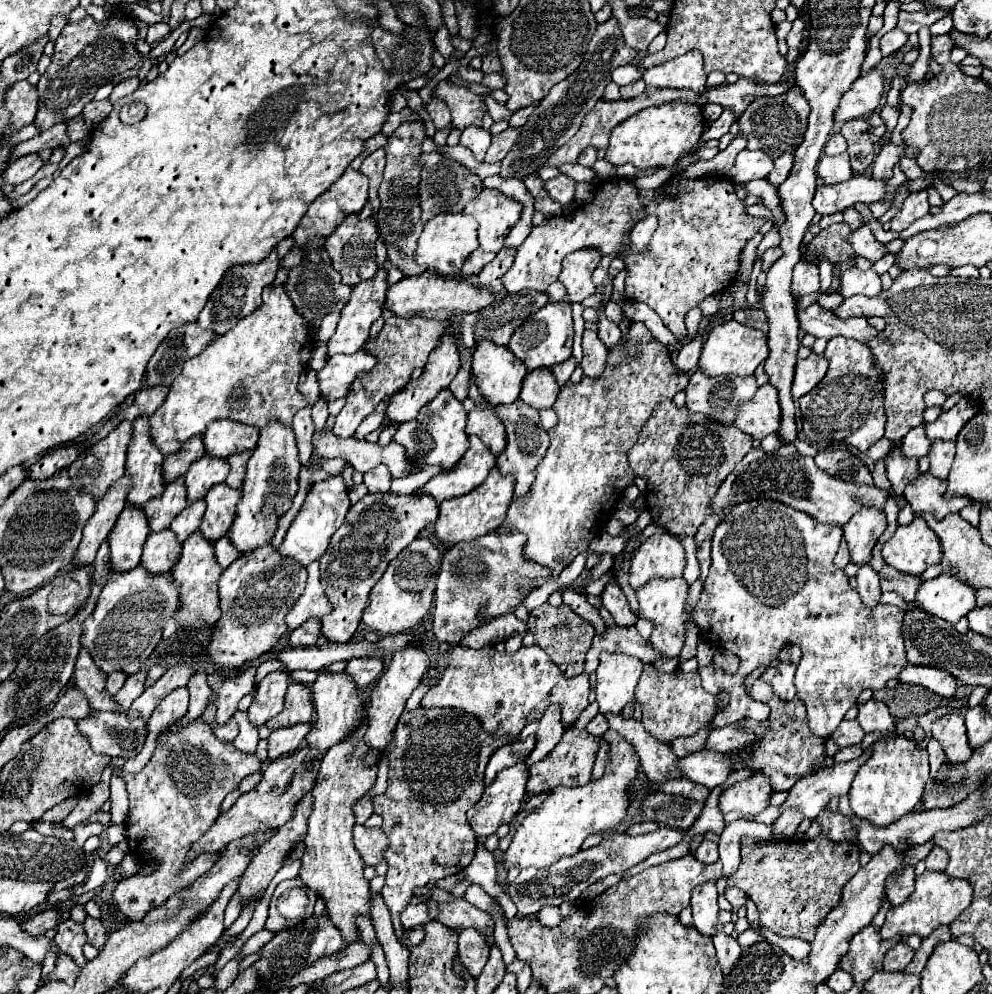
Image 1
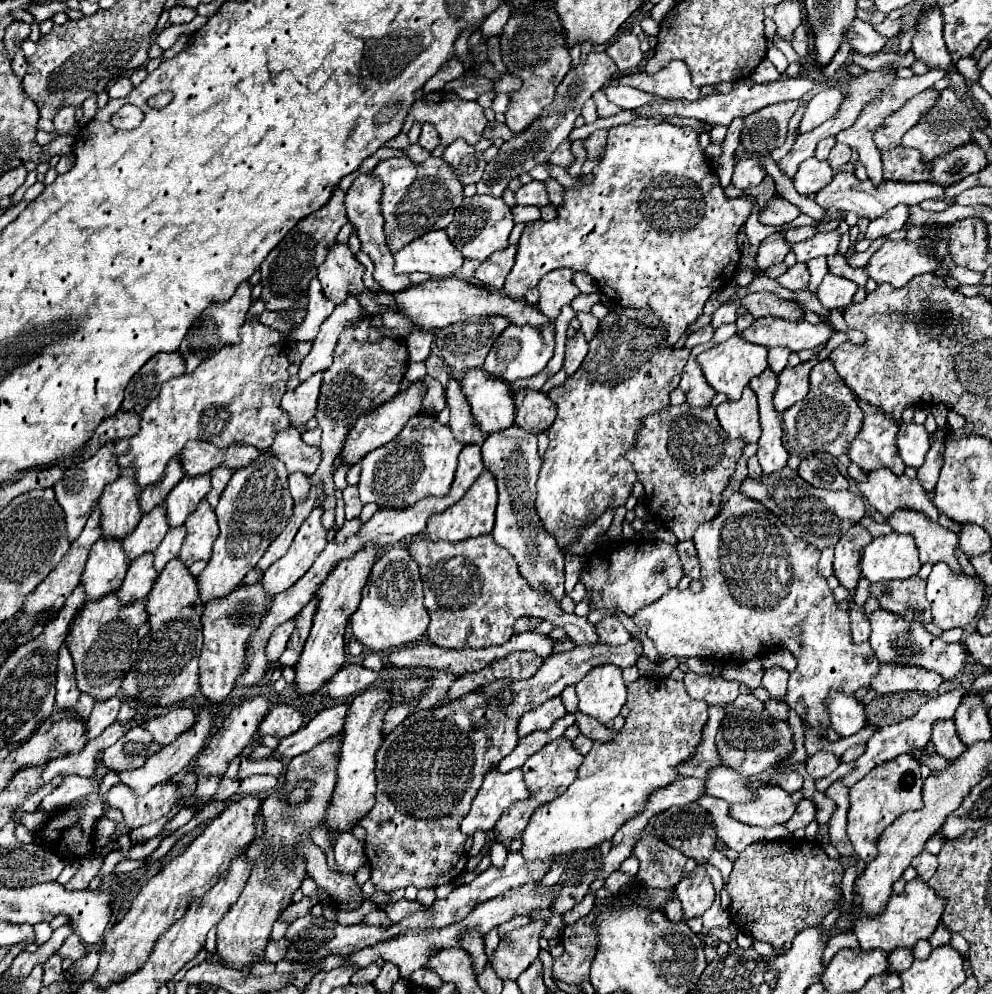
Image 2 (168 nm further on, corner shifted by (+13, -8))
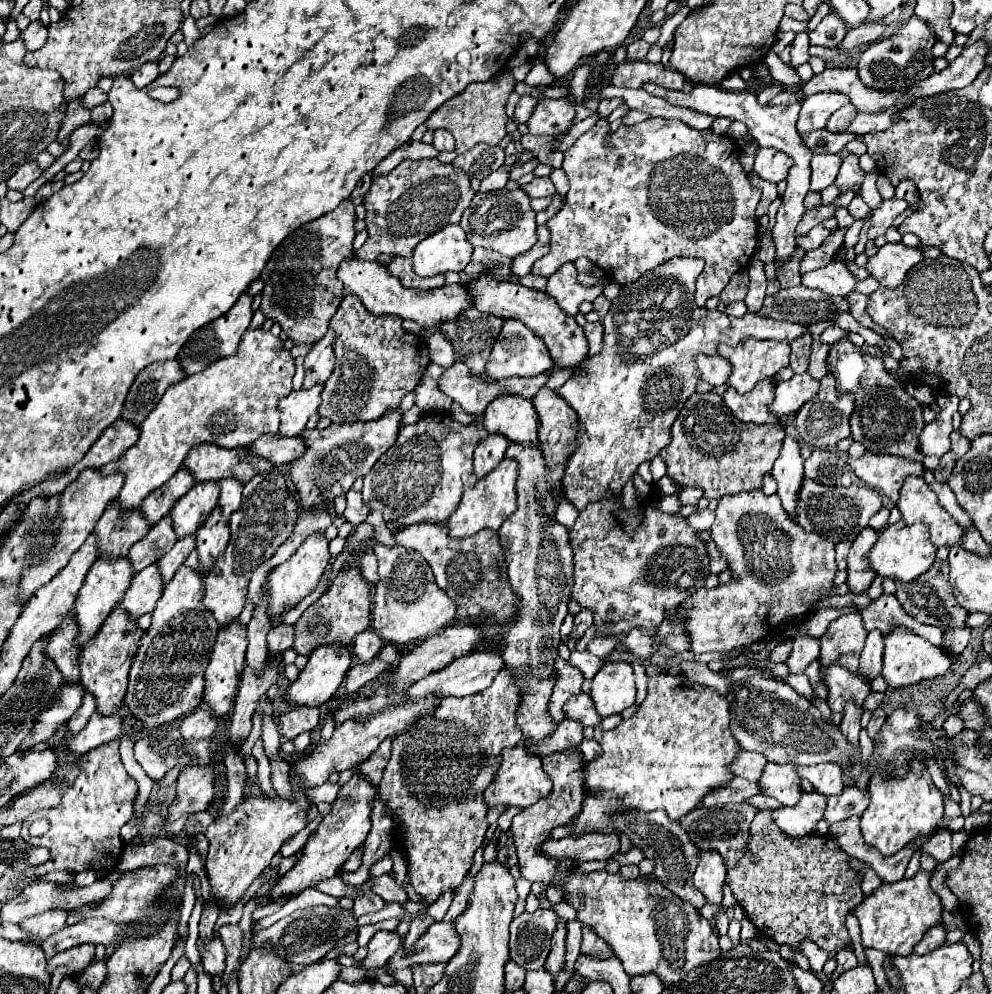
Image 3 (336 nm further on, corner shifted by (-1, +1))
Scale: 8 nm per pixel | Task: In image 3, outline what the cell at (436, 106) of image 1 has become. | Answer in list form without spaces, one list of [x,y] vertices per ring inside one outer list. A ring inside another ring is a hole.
[[[438,128],[438,130],[434,132],[434,142],[432,142],[432,146],[434,146],[438,152],[442,152],[442,150],[454,150],[454,136],[452,136],[448,130]]]

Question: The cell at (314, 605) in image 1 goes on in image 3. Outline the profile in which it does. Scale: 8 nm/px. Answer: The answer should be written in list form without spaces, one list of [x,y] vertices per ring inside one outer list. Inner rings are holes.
[[[280,624],[278,628],[268,632],[268,652],[282,654],[284,650],[292,648],[294,644],[294,626]]]

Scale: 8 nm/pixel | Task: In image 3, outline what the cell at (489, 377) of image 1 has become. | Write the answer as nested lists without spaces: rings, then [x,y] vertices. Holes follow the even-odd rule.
[[[500,394],[484,412],[484,428],[504,434],[510,442],[538,444],[538,416],[532,400],[516,394]]]

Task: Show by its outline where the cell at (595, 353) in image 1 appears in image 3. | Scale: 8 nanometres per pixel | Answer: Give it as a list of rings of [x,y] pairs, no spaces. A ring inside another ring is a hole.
[[[594,322],[594,324],[586,324],[584,326],[584,334],[588,340],[588,358],[594,358],[600,350],[602,350],[602,324]]]

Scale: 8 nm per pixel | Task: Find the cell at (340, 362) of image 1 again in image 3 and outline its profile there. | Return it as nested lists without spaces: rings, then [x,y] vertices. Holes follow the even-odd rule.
[[[316,384],[312,388],[300,388],[290,392],[280,400],[280,410],[282,410],[282,424],[280,424],[280,434],[284,436],[298,436],[304,428],[306,422],[312,414],[318,412],[322,400],[322,384]]]

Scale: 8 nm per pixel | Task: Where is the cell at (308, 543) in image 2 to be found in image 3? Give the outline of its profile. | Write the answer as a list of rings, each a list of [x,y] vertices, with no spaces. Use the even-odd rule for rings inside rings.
[[[324,530],[320,532],[314,532],[312,536],[308,536],[302,546],[288,558],[288,562],[276,566],[270,576],[268,576],[268,588],[270,588],[270,616],[274,614],[280,614],[284,610],[286,604],[294,606],[298,604],[304,596],[308,596],[316,586],[318,586],[318,580],[322,578],[322,572],[324,568],[328,566],[330,562],[330,550],[328,550],[328,540],[326,540],[326,534]]]

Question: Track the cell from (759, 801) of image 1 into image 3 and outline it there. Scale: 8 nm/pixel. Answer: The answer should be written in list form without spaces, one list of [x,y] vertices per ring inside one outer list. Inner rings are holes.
[[[800,792],[796,806],[780,806],[772,810],[772,820],[790,838],[808,836],[814,832],[818,820],[822,820],[826,808],[826,798],[820,792]]]

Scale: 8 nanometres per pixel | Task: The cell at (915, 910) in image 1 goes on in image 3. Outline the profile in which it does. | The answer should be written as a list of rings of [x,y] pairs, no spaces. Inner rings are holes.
[[[920,870],[914,878],[898,880],[894,884],[882,884],[854,910],[862,928],[862,946],[876,948],[886,954],[906,956],[922,940],[922,936],[942,922],[940,896],[930,888],[930,872]]]

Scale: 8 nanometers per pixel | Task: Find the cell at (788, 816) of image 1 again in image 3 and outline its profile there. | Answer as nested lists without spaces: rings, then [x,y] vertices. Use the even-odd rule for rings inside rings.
[[[848,786],[844,788],[842,794],[828,798],[824,820],[828,824],[836,824],[850,816],[860,816],[866,806],[868,806],[868,792],[860,792],[856,786]]]

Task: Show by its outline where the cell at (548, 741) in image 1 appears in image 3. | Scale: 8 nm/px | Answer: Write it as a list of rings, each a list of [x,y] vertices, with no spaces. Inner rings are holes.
[[[557,656],[555,663],[556,670],[558,670],[558,674],[562,676],[562,680],[558,680],[558,684],[554,686],[554,690],[552,690],[552,696],[550,696],[550,702],[548,702],[548,714],[552,716],[552,722],[562,722],[564,720],[564,704],[572,698],[572,696],[578,696],[582,690],[582,682],[584,682],[584,676],[582,676],[582,672],[576,668],[576,666],[572,666],[572,664],[568,664],[568,662],[564,662],[564,660]]]

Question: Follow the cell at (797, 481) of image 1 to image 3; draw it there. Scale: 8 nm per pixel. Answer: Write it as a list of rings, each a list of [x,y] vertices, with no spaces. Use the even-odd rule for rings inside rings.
[[[804,478],[802,488],[798,492],[798,498],[796,498],[796,522],[806,532],[816,532],[822,538],[838,544],[842,540],[854,540],[858,536],[858,532],[862,532],[868,526],[868,520],[880,508],[882,508],[882,496],[876,490],[872,490],[870,486],[866,486],[866,484],[852,484],[852,486],[844,488],[844,486],[824,486],[824,484],[818,484],[818,482],[810,480],[810,478]]]

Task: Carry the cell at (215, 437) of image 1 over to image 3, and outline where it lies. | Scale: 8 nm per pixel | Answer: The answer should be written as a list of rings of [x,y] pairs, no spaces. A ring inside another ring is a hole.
[[[198,444],[194,446],[184,466],[194,474],[198,482],[204,480],[222,480],[222,478],[238,478],[242,484],[260,472],[268,472],[274,464],[268,458],[250,456],[248,448],[222,448],[214,444]]]

